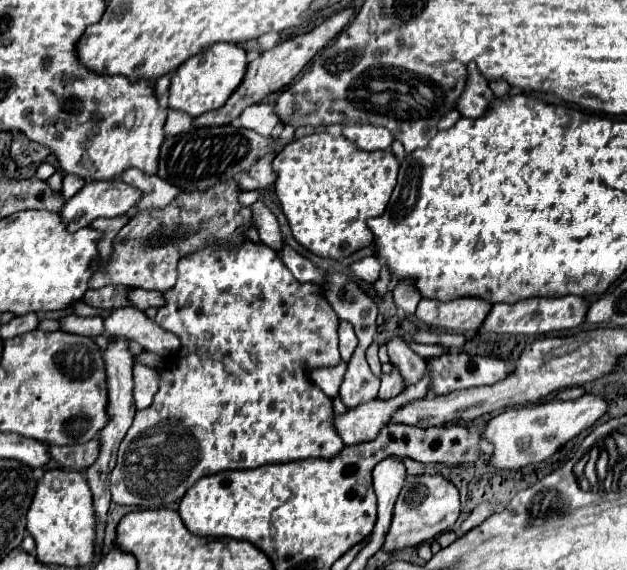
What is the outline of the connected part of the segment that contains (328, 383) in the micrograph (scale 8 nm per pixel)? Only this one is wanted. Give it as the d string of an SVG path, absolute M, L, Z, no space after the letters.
M339 362L337 366L333 368L327 368L327 370L313 370L313 382L317 382L317 386L331 398L337 398L339 396L339 386L345 378L345 372L347 372L347 364L345 362Z

